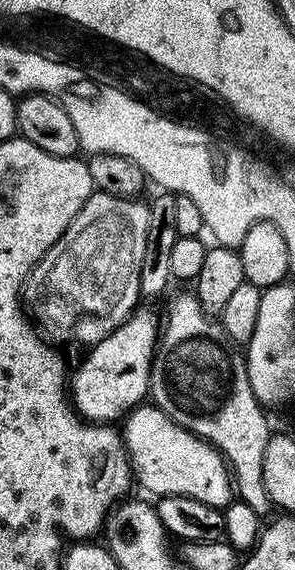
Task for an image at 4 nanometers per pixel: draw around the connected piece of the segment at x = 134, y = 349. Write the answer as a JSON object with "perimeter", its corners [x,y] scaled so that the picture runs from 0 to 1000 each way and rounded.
{"perimeter":[[[471,540],[369,589],[319,602],[295,630],[258,649],[251,644],[234,663],[234,704],[254,725],[312,744],[390,744],[475,711],[512,681],[512,633],[542,584],[546,558]]]}

